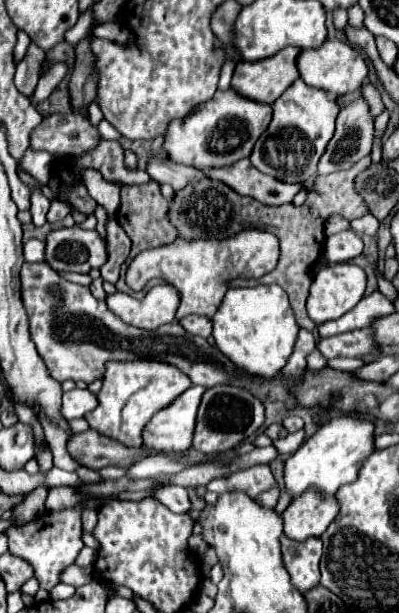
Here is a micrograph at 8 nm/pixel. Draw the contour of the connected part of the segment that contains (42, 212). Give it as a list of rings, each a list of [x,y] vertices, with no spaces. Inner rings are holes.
[[[18,163],[18,177],[24,185],[28,185],[32,189],[32,195],[30,195],[30,201],[32,201],[32,207],[30,207],[30,213],[32,213],[32,223],[34,225],[44,225],[47,222],[46,213],[50,209],[51,201],[48,201],[44,195],[42,195],[42,189],[40,185],[36,185],[36,181],[32,181],[32,177],[28,177],[22,169],[20,169],[20,163]]]

